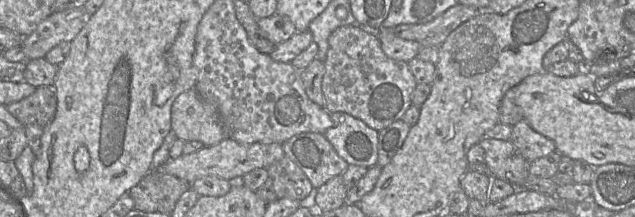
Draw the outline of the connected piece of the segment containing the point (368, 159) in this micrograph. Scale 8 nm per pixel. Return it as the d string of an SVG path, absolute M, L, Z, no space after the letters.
M344 112L331 113L332 127L324 135L349 165L370 168L377 164L378 131Z

